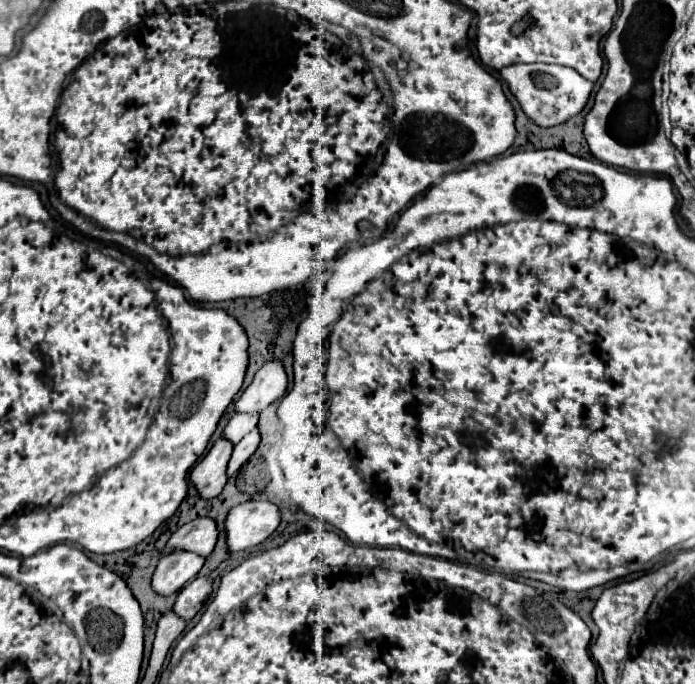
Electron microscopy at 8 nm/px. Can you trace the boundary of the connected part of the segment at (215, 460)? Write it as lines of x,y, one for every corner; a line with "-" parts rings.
219,438
211,450
207,452
207,456
191,470
191,482
197,490
197,494
203,500
211,500
215,496
221,494
223,486
227,484
227,462
231,458
233,452
233,444
225,438

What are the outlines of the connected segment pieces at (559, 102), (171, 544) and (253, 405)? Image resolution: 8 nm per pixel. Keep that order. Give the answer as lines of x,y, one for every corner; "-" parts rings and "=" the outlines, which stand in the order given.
513,64
513,66
501,68
501,76
509,84
513,96
519,100
525,114
543,128
563,124
571,116
579,114
585,108
587,98
593,90
593,82
585,80
579,72
565,66
=
197,518
189,524
183,524
167,542
165,550
161,552
163,556
165,554
171,554
175,550
189,550
189,552
195,552
203,558
207,558
213,548
215,548
215,542
217,542
217,526
215,526
215,520
211,518
=
265,362
255,374
251,386
235,402
235,412
253,414
265,410
287,390
287,374
281,362

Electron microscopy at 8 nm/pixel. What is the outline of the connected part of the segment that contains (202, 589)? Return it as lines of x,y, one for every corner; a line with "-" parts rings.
195,578
189,582
177,596
173,612
183,620
193,620
195,614
203,608
211,594
211,580
209,578

